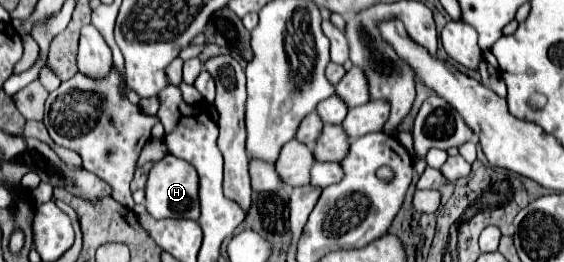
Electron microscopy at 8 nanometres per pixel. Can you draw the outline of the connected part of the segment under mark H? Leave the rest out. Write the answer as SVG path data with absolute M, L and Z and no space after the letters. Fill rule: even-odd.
M173 155L163 157L153 165L153 169L147 175L145 185L145 207L147 213L155 219L197 219L199 217L199 195L197 195L197 171L187 163Z

